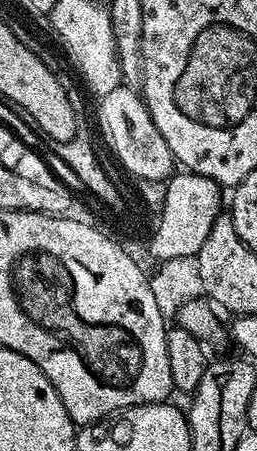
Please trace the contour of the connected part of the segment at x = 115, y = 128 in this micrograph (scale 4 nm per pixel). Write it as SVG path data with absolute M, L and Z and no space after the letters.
M120 83L113 91L100 96L99 129L102 141L112 151L120 168L132 178L165 181L174 174L177 162L165 139L153 123L142 94L134 87Z

